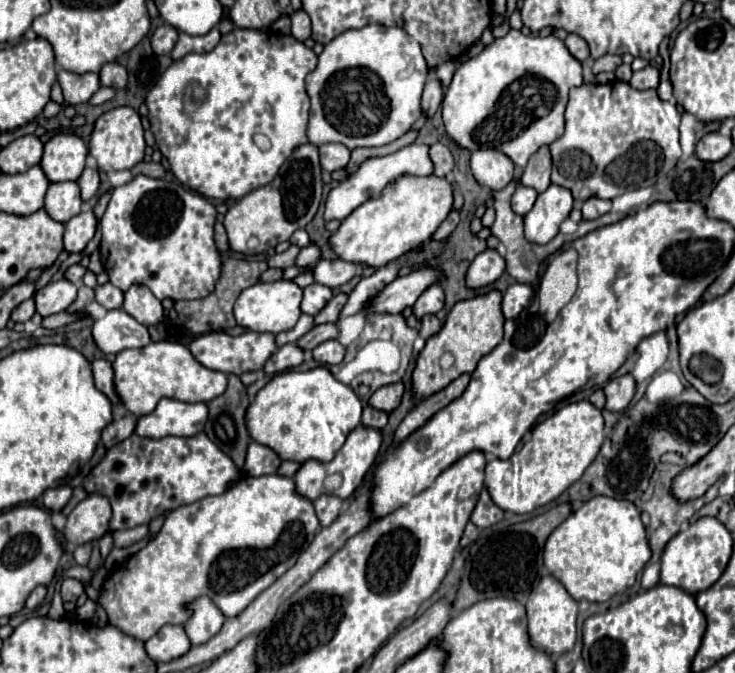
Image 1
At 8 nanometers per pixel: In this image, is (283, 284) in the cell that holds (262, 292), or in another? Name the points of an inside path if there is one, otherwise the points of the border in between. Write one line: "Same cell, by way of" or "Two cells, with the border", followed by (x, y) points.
Same cell, by way of (266, 299)

